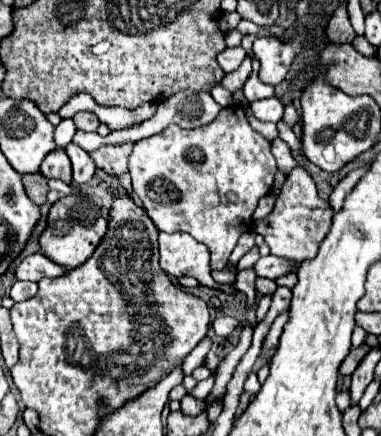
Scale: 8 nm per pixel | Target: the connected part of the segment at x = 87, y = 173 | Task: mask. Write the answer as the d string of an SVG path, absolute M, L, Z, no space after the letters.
M73 143L65 151L67 151L67 155L69 155L71 163L73 163L73 181L75 183L87 183L93 177L95 169L97 169L93 165L93 159L89 157L89 153L85 149L73 145Z

